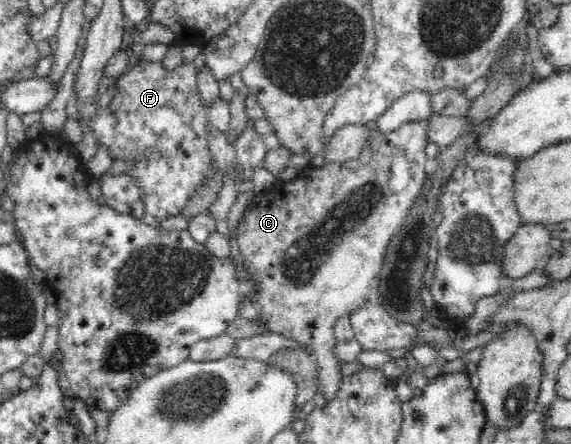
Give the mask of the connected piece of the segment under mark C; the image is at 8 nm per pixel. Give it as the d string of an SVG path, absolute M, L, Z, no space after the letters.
M425 118L407 122L389 133L380 132L373 136L371 159L367 164L361 163L357 169L347 168L343 163L339 162L325 162L322 166L313 165L305 169L300 169L298 176L293 182L278 180L273 187L261 193L258 192L254 194L248 202L248 207L243 217L238 221L238 226L236 227L237 245L242 257L242 265L251 267L253 270L248 273L248 277L254 281L254 292L250 295L250 299L259 310L259 316L265 319L267 329L283 337L288 337L293 341L306 343L306 347L311 351L318 366L317 392L326 399L327 404L337 395L337 391L339 391L339 387L341 387L341 379L343 376L341 375L341 361L337 359L335 350L333 350L335 349L335 341L337 340L334 334L335 322L345 314L350 315L352 312L361 309L367 301L378 298L378 289L381 281L380 273L385 263L387 247L389 247L389 244L391 244L391 241L399 232L399 228L403 225L405 217L407 217L414 202L418 199L418 195L422 190L422 185L428 176L425 172L425 161L428 159L427 156L425 156L425 147L427 147L429 143L427 139L427 125L429 125L429 119Z

